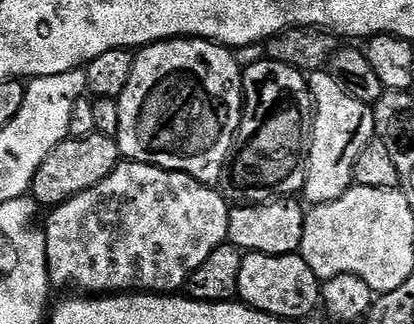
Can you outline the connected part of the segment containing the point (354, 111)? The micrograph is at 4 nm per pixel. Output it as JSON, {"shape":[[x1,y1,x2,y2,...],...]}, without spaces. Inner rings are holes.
{"shape":[[325,68,310,71,309,85,315,115,311,123,307,175,301,194,311,206,320,206,345,196,345,192,351,189,357,160,377,136,375,112,368,103,357,100,357,96,349,96,349,92,345,92,345,88,341,88]]}

